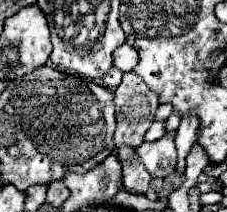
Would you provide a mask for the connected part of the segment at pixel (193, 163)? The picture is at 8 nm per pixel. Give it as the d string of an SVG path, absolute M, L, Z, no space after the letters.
M193 146L193 148L191 148L191 154L187 156L187 170L185 170L185 182L183 182L183 188L185 188L185 190L189 190L189 188L195 186L199 174L203 172L203 168L205 168L207 164L209 164L207 154L205 154L201 148Z

